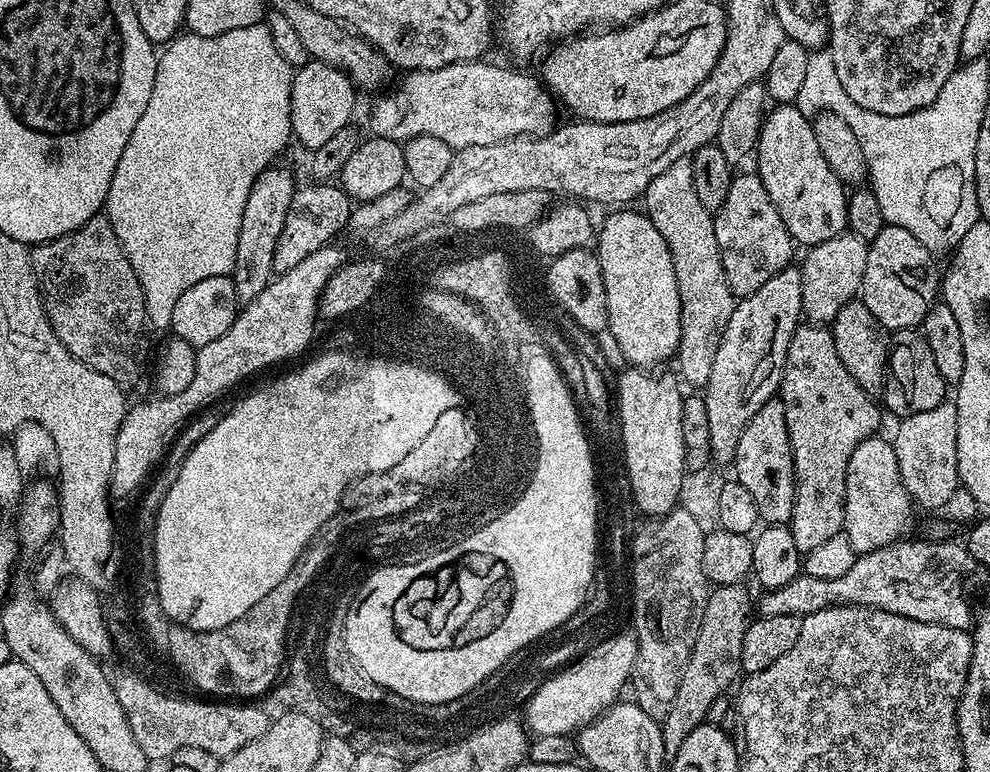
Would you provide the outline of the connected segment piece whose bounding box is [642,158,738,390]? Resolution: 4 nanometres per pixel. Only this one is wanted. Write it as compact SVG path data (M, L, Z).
M685 158L674 162L674 166L666 166L666 170L650 182L642 197L642 208L650 222L654 222L658 234L666 238L674 262L682 302L680 345L674 357L675 363L680 363L678 376L685 385L693 384L696 387L693 389L700 390L708 383L710 370L714 367L714 354L718 354L718 342L722 342L726 322L730 322L730 314L734 314L738 300L726 282L718 238L714 238L713 213L708 212L706 206L698 202L698 194L694 194L691 159Z

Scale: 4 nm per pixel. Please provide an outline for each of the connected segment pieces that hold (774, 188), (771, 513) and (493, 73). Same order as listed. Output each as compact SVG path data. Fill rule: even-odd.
M792 104L773 107L760 125L760 137L756 143L755 175L760 177L770 202L782 214L786 230L797 245L821 244L846 231L848 226L848 196L846 185L830 170L830 162L822 158L818 150L818 138L814 138L812 120Z
M779 398L766 402L766 406L750 418L746 430L742 430L742 438L738 438L736 447L735 468L735 479L746 486L750 498L754 498L761 521L765 525L787 525L794 506L794 458L790 450L790 434L786 430L786 410Z
M484 58L463 60L435 70L409 71L405 75L408 77L397 88L389 87L380 94L385 96L375 97L376 105L368 116L368 124L372 127L371 135L381 140L401 142L415 136L433 136L442 138L442 142L446 142L446 146L453 150L459 150L470 146L490 146L494 142L512 140L516 136L544 136L557 127L557 101L535 75L527 76L524 72L515 72L512 68L499 68L498 65L487 64L486 61Z

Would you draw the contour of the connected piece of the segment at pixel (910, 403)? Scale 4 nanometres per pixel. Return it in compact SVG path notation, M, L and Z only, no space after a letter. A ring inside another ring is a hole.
M916 330L897 331L890 340L888 378L882 393L883 407L887 411L889 408L896 418L922 414L922 410L934 410L934 406L945 403L944 391L944 379L942 374L938 374L934 354L930 354L930 346L926 346L923 335Z

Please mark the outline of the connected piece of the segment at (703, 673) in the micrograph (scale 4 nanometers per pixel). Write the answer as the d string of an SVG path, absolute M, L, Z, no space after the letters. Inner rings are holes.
M743 583L721 584L708 593L704 621L700 624L698 638L686 662L686 670L682 670L682 682L674 693L674 702L670 702L666 718L660 724L665 753L675 754L678 751L682 742L686 742L686 737L699 724L705 723L707 711L714 700L725 695L729 691L727 688L732 683L735 685L741 675L742 638L746 638L746 630L753 615L751 612L754 612L754 596L752 600L751 594L744 587Z

